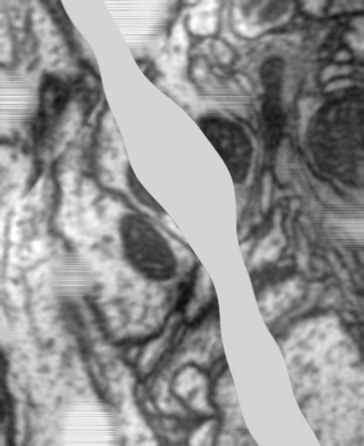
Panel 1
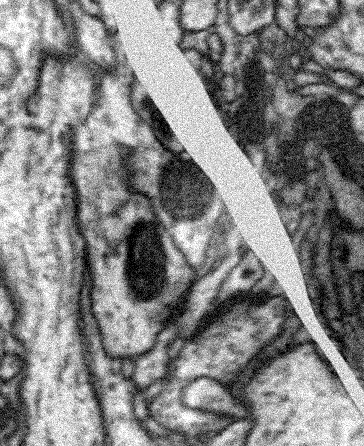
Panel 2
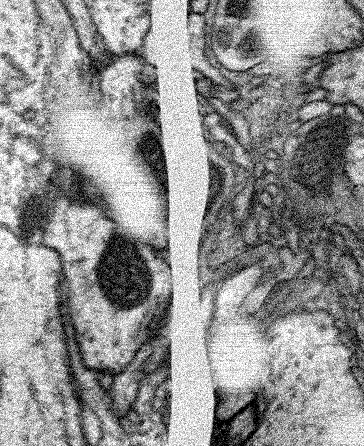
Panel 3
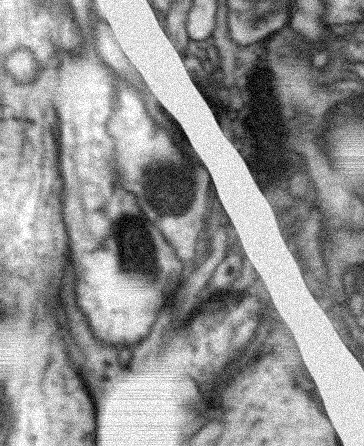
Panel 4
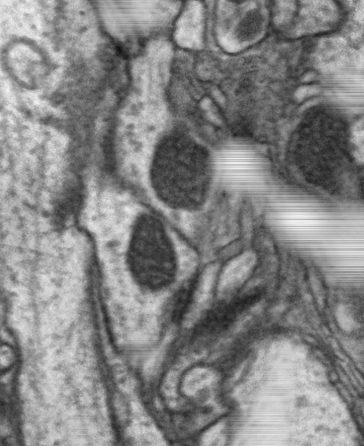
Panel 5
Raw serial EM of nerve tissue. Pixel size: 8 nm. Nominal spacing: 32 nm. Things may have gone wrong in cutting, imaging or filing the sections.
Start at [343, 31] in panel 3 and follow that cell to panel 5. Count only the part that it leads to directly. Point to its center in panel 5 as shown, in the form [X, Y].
[319, 13]

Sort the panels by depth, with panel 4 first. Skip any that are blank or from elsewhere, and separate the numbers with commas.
4, 2, 1, 5, 3

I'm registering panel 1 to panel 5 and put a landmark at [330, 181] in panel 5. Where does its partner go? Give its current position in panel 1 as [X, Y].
[343, 170]

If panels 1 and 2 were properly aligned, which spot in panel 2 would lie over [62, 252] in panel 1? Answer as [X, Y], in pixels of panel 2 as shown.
[84, 258]

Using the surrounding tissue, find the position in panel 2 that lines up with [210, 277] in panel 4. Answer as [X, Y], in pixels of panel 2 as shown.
[225, 281]

